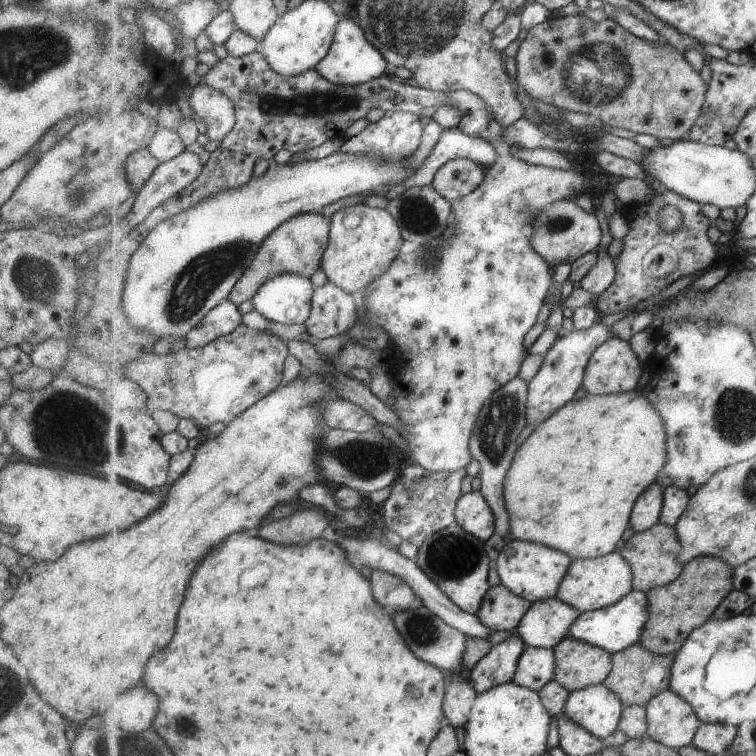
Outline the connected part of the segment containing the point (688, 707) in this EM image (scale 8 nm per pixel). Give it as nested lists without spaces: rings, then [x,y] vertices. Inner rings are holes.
[[[671,689],[652,698],[647,710],[647,735],[669,748],[681,748],[692,744],[702,725],[693,706]]]

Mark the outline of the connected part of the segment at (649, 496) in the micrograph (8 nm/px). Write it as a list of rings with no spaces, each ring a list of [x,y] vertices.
[[[655,482],[635,503],[630,526],[635,533],[645,532],[660,522],[664,507],[663,485]]]

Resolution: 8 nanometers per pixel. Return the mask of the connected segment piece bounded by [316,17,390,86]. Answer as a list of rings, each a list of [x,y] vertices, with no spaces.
[[[344,17],[337,25],[335,40],[329,54],[317,64],[316,69],[327,80],[333,81],[333,84],[353,86],[390,72],[390,66],[385,57],[369,42],[361,25],[353,18]]]

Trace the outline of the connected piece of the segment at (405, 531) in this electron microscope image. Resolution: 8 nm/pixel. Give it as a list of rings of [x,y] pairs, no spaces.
[[[408,464],[391,486],[391,493],[381,507],[385,525],[396,532],[402,540],[421,546],[429,536],[444,530],[456,521],[456,506],[463,492],[463,480],[467,466],[453,472],[430,471],[421,465]]]

